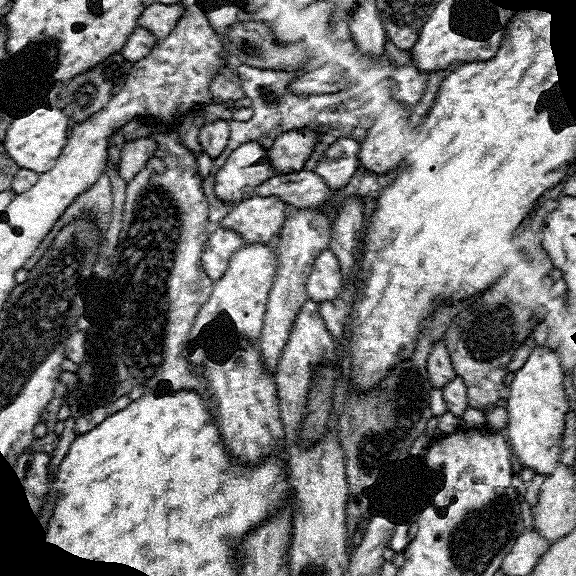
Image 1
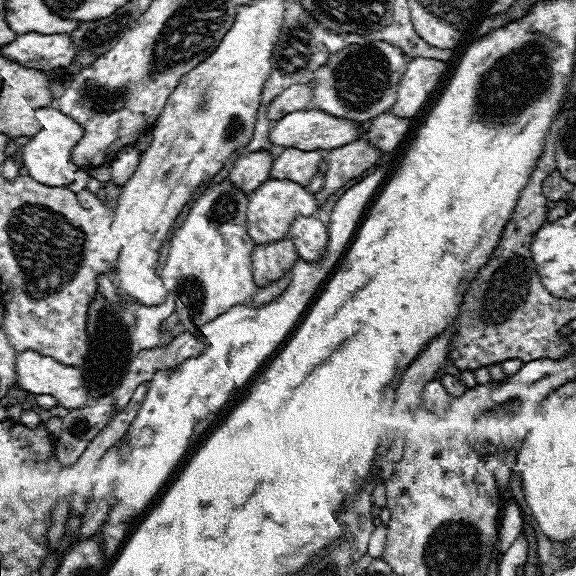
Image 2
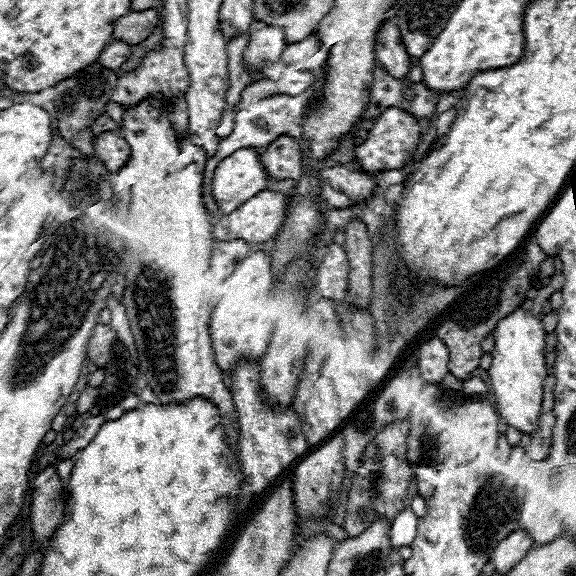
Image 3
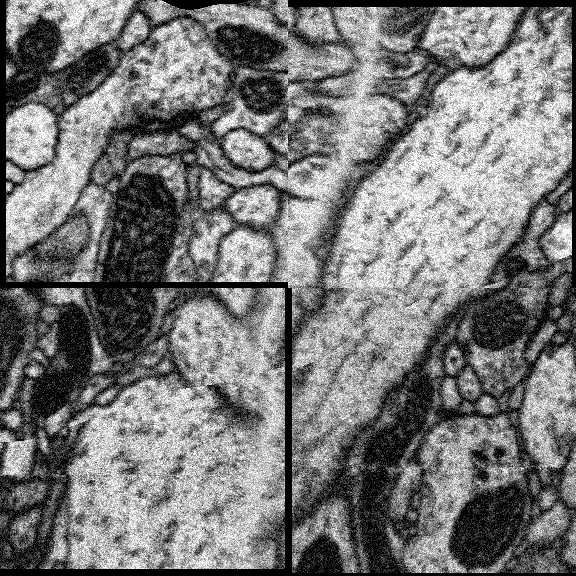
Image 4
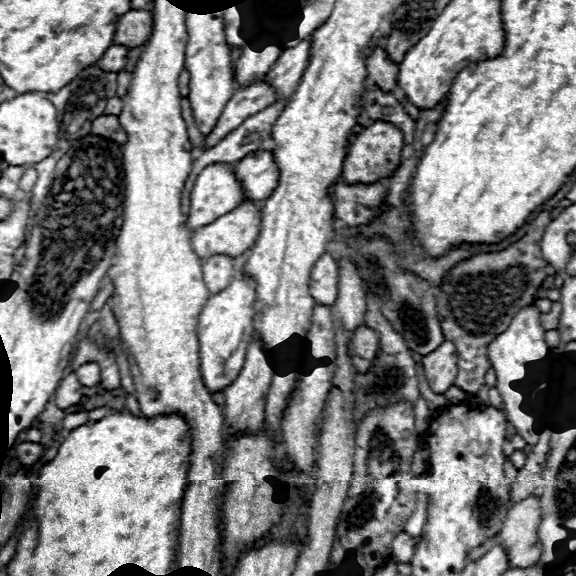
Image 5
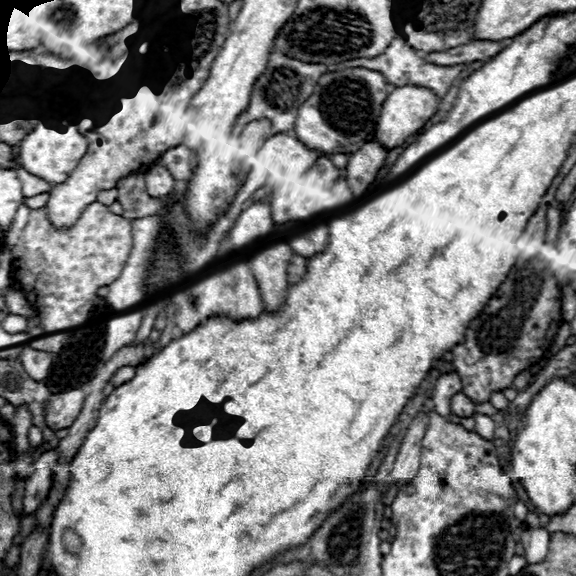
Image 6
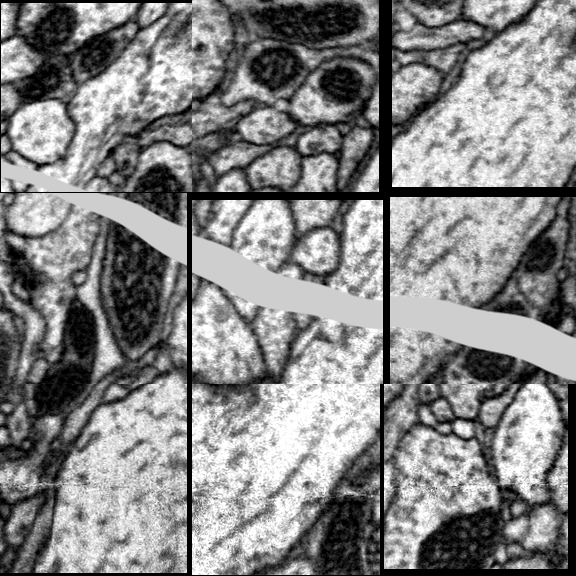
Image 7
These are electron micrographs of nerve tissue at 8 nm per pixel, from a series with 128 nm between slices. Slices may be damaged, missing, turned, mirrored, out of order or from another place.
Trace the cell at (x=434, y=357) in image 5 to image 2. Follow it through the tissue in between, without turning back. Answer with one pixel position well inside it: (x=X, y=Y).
(x=435, y=397)

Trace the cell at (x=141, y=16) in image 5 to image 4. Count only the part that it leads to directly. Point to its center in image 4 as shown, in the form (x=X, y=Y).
(x=248, y=36)

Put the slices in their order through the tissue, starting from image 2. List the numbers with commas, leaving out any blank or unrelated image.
2, 6, 7, 4, 1, 3, 5

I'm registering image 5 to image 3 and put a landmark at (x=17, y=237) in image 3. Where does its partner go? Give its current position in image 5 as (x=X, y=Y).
(x=15, y=223)

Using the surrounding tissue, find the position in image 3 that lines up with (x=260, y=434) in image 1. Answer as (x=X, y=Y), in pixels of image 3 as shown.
(x=278, y=434)

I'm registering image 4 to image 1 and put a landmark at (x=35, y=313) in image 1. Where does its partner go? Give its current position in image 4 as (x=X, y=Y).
(x=14, y=310)

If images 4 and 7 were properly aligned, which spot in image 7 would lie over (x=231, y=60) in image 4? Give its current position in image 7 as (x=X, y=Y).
(x=239, y=36)

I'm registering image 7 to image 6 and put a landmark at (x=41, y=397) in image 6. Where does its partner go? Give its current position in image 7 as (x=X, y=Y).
(x=32, y=408)

